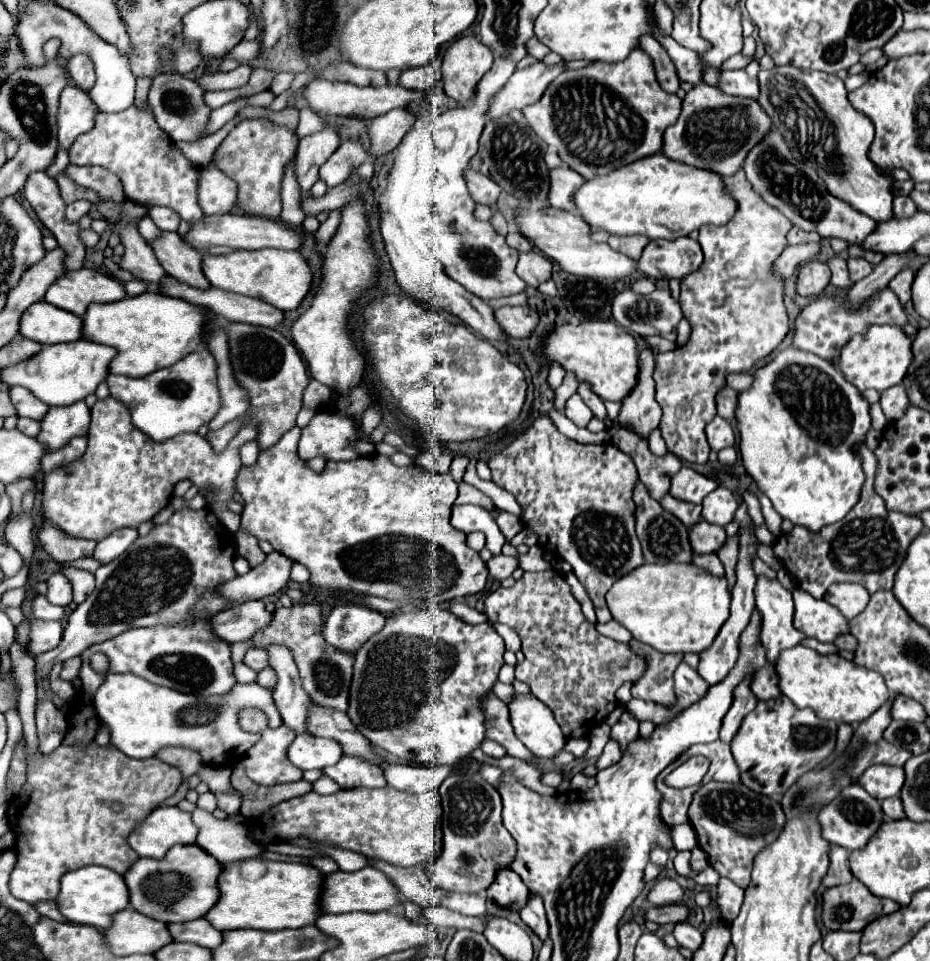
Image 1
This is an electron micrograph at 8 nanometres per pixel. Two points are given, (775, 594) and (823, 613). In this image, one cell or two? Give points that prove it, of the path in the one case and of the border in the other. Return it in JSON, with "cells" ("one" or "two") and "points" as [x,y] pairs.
{"cells":"two","points":[[792,593],[794,602],[793,626],[797,630],[799,630],[799,632],[802,632],[806,637]]}

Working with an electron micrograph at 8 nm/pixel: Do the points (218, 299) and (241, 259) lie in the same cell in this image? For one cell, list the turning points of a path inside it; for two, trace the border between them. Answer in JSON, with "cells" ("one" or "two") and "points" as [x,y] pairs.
{"cells":"two","points":[[210,285],[234,292],[235,294],[258,298],[282,310],[284,313]]}

